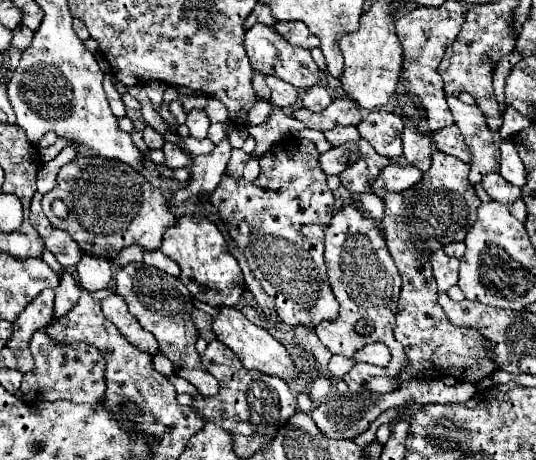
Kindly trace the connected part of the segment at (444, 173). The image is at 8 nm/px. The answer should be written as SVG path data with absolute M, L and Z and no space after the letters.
M436 150L436 154L432 154L432 166L424 174L420 186L414 186L412 190L408 190L404 194L386 194L384 196L386 216L382 222L382 230L386 236L388 250L402 276L402 292L400 292L400 300L398 300L400 312L396 316L396 330L394 330L396 340L404 346L404 352L408 356L408 368L404 368L398 376L402 380L454 376L458 382L478 384L480 380L484 380L486 376L490 376L496 370L496 364L492 364L492 360L488 358L488 352L486 352L488 342L482 342L480 334L476 334L474 330L456 330L456 326L452 326L448 322L444 310L440 308L440 304L436 300L438 292L436 292L432 268L428 268L426 260L422 260L422 256L420 256L420 250L436 250L448 242L464 240L466 232L476 222L476 210L480 206L480 198L476 196L474 186L468 182L468 174L470 174L470 170L468 170L466 162L462 162L460 158L446 156L444 152Z

